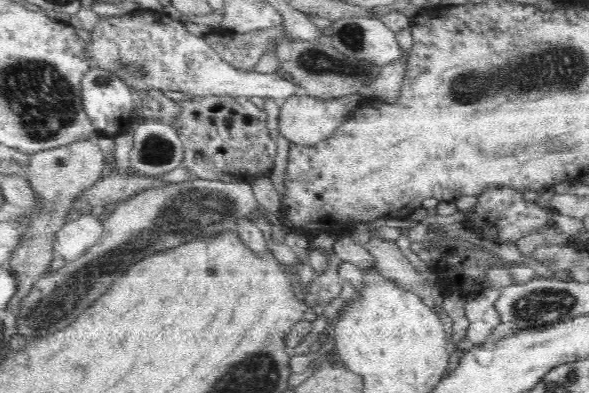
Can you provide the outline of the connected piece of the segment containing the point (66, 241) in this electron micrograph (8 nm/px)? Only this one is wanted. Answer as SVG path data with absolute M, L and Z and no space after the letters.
M86 214L70 217L56 233L53 244L55 255L61 255L69 262L80 257L92 245L96 245L104 231L104 224L98 218Z

